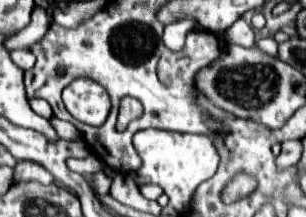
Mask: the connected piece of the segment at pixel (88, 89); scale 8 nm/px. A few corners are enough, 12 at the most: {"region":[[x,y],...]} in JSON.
{"region":[[85,76],[63,90],[73,118],[101,126],[111,110],[107,90]]}

